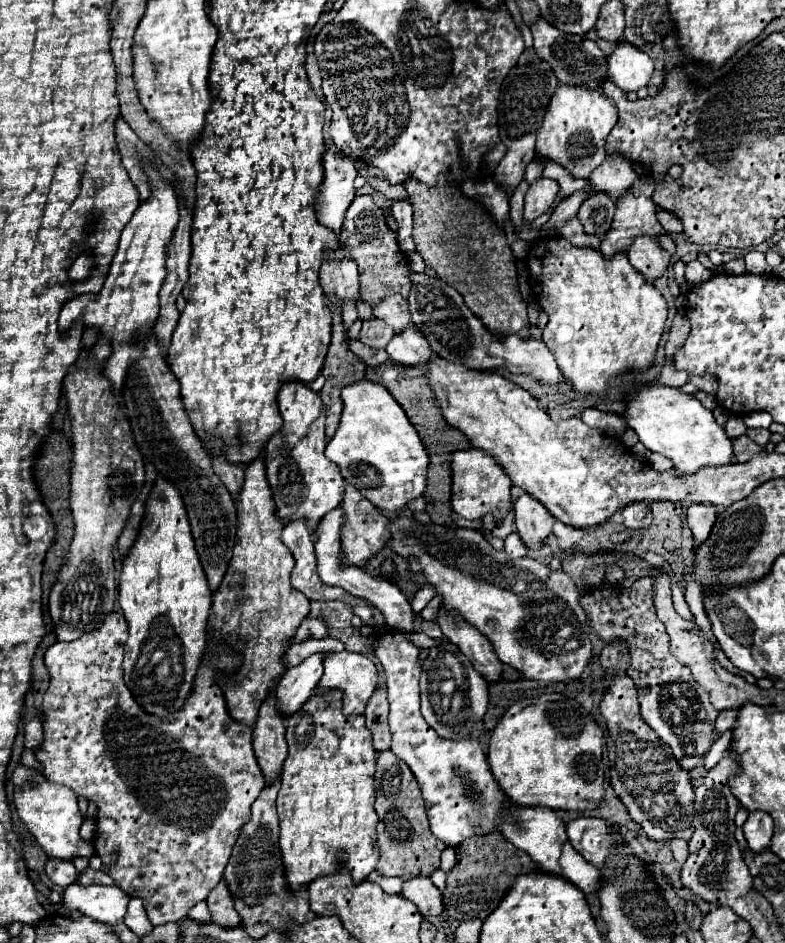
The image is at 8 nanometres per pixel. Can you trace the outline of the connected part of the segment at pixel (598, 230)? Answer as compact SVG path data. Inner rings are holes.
M597 193L583 201L579 209L579 219L583 221L585 233L603 237L613 223L613 213L615 213L613 199L605 193Z

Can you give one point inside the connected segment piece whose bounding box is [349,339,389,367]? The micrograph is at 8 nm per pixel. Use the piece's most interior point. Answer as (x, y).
(371, 356)

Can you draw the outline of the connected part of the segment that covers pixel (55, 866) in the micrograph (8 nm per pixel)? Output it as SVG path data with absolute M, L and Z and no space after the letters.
M49 859L49 863L45 865L45 873L59 887L69 887L77 883L79 877L79 871L75 871L75 865L71 861L59 861L59 859Z

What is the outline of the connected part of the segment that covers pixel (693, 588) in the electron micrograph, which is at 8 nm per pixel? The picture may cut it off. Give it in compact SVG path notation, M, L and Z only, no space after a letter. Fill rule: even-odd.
M691 569L685 573L685 601L695 617L695 623L703 629L703 633L707 633L709 637L713 637L711 633L711 623L707 621L707 613L703 609L703 603L701 603L701 587L697 587L699 583L691 577Z

